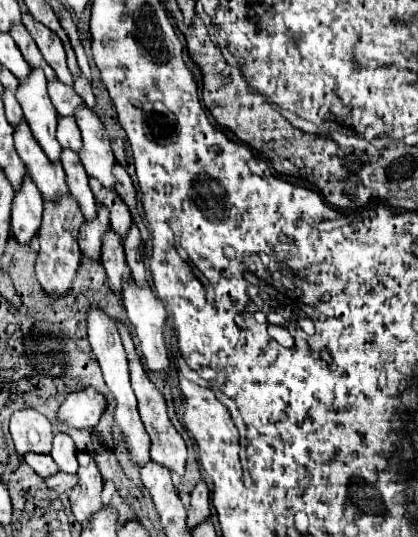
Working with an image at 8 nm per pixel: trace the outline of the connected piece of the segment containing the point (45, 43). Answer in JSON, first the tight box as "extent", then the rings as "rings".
{"extent":[21,17,73,85],"rings":[[[21,17],[23,25],[27,27],[27,31],[31,33],[31,37],[35,39],[35,43],[39,45],[45,61],[55,69],[57,77],[67,83],[67,85],[73,85],[73,77],[71,77],[71,71],[67,69],[67,61],[65,61],[65,49],[63,49],[63,43],[61,39],[49,31],[49,27],[45,27],[43,23],[39,23],[37,19],[33,17]]]}

